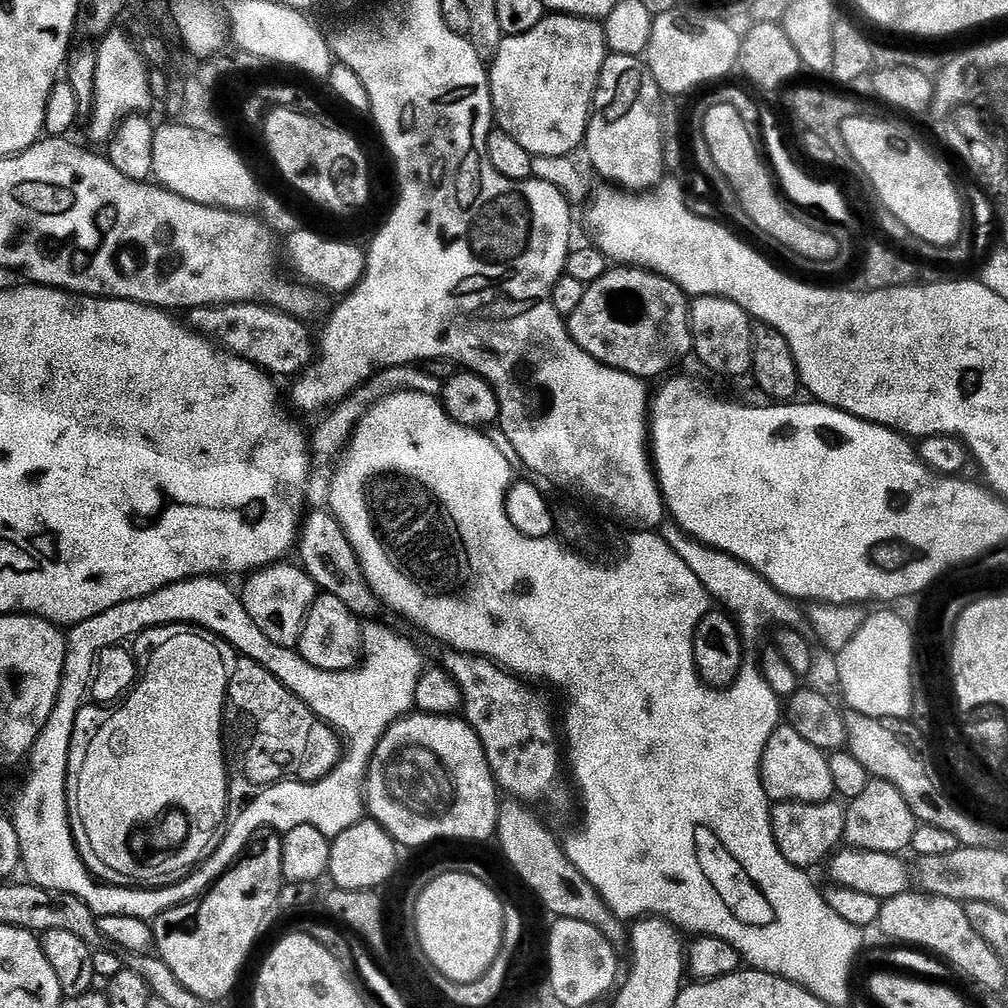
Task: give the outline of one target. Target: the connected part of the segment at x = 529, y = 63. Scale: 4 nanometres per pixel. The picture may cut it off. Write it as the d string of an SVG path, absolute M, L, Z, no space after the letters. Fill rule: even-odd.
M548 14L542 22L538 22L538 26L526 30L526 34L505 36L494 50L488 74L495 123L503 132L522 142L522 146L533 157L571 157L572 151L575 148L577 151L583 145L596 80L608 55L603 27L597 21L585 20L582 16Z

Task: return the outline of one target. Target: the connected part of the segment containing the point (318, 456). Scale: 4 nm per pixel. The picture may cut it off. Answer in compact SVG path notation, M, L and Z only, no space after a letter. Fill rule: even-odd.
M415 365L390 367L377 372L365 384L353 391L346 399L335 405L322 419L324 419L310 434L310 454L313 463L320 466L329 466L337 459L347 447L351 434L356 429L357 422L368 413L369 409L383 397L396 392L424 393L427 396L439 397L443 393L443 381L430 375L425 369Z

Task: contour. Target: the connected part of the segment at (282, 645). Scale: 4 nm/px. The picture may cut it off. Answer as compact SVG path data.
M288 563L271 564L269 568L253 571L245 579L249 580L245 582L244 592L242 591L248 617L281 650L295 649L299 645L300 631L318 595L316 584L305 574L303 568Z

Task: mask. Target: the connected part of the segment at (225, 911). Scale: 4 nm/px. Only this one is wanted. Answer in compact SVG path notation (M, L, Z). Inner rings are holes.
M265 830L248 843L244 849L243 856L204 893L199 899L194 899L186 904L178 905L176 908L168 909L162 914L158 914L155 920L151 921L152 926L152 942L154 945L155 955L160 957L162 962L166 962L166 966L170 966L174 978L178 978L178 982L182 982L182 986L186 986L186 990L190 990L190 994L194 994L203 1000L215 1000L223 1002L228 995L236 988L236 975L244 968L244 963L248 960L248 955L252 952L252 947L256 944L256 939L260 936L260 927L264 924L264 919L269 919L274 902L278 898L278 890L286 883L282 874L282 836L281 833L271 830Z

